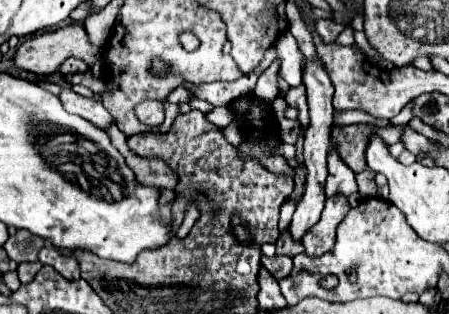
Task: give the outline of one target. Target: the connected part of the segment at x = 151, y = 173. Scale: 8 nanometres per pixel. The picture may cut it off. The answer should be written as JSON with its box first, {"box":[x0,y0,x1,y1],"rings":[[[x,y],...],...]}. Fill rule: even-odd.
{"box":[106,126,176,190],"rings":[[[110,126],[106,132],[112,144],[116,146],[116,150],[120,150],[120,154],[126,158],[126,164],[134,170],[138,182],[146,186],[156,186],[156,188],[168,188],[168,190],[176,188],[176,174],[172,172],[172,168],[164,164],[164,160],[134,154],[126,144],[124,132],[120,132],[116,126]]]}

